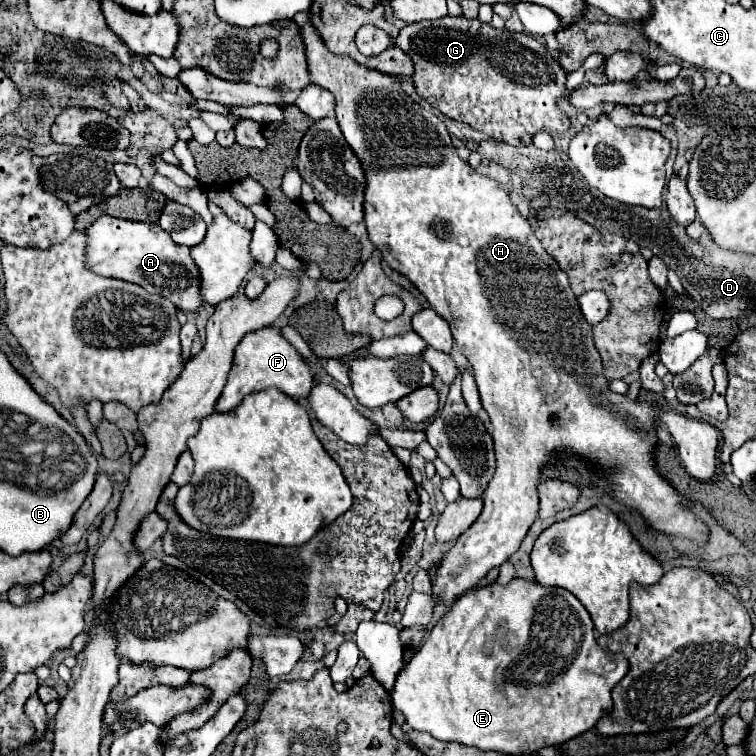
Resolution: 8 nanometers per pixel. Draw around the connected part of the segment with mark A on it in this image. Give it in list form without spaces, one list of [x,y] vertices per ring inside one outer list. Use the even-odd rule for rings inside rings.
[[[102,215],[84,231],[84,235],[84,263],[92,273],[142,285],[148,293],[158,293],[170,299],[178,309],[198,311],[202,307],[198,269],[190,257],[190,249],[176,245],[158,223],[136,223]]]

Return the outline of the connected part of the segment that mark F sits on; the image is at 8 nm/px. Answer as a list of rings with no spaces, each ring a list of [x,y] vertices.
[[[264,327],[264,329],[248,333],[238,343],[236,353],[234,353],[234,363],[232,363],[232,369],[228,373],[226,387],[216,403],[216,411],[218,413],[236,411],[246,395],[268,389],[268,387],[276,387],[282,393],[286,393],[288,397],[300,399],[300,397],[306,397],[310,393],[312,381],[314,379],[312,379],[308,367],[302,363],[298,351],[280,335],[280,329]]]

